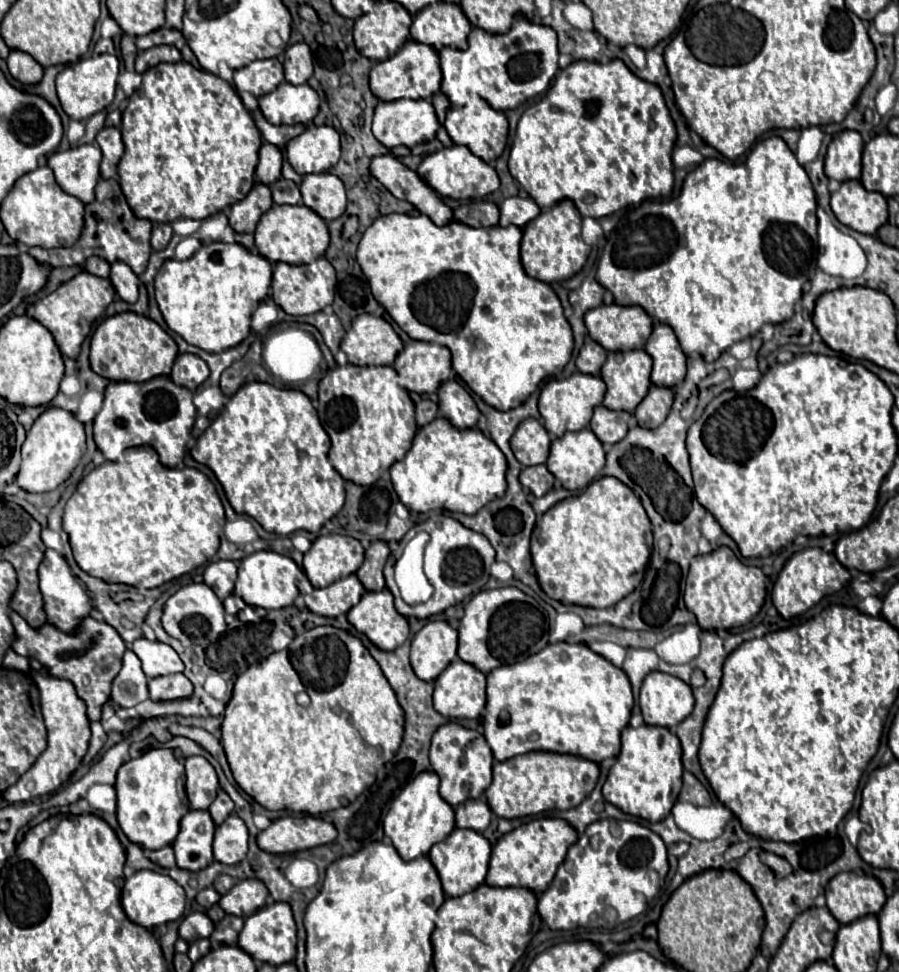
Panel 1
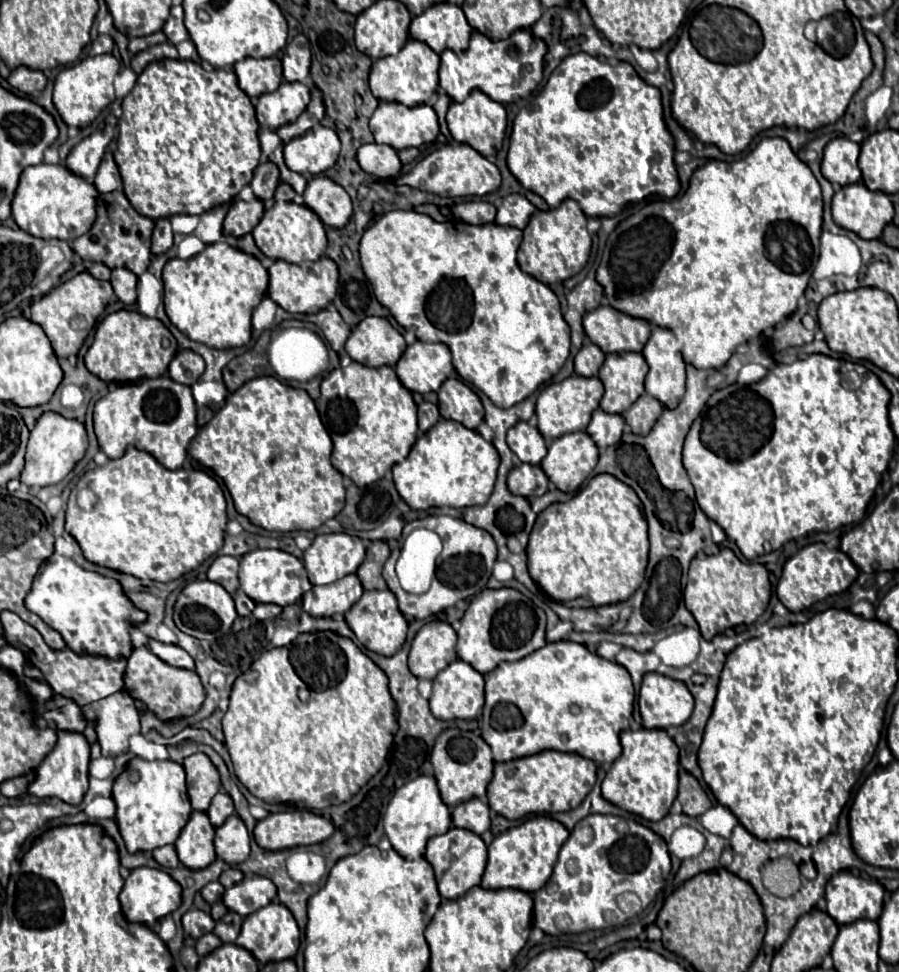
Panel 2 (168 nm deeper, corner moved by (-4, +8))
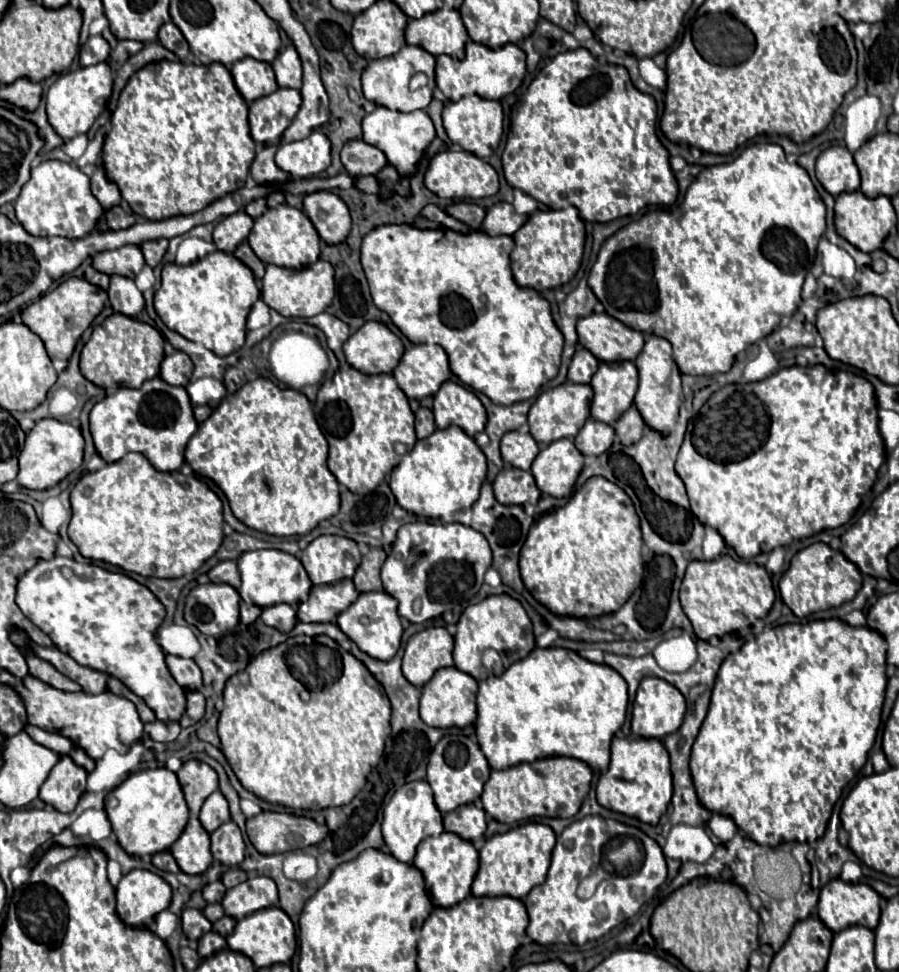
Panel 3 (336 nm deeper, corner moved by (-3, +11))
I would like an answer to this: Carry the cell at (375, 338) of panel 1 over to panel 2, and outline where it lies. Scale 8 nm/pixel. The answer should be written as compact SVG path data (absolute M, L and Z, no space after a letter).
M366 317L346 341L346 353L352 361L366 367L394 367L404 353L404 337L384 317Z

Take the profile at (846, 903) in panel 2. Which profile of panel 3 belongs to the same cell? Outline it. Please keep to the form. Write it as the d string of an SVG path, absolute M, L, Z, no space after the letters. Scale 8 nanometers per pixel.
M837 878L821 888L817 912L821 922L833 932L853 924L875 930L879 924L879 902L881 896L871 886Z

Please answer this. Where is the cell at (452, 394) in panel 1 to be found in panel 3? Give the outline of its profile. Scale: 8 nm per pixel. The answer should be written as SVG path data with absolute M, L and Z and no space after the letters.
M451 380L441 384L439 392L435 394L433 412L437 428L447 428L455 424L463 428L469 436L481 432L487 422L481 400L471 390Z

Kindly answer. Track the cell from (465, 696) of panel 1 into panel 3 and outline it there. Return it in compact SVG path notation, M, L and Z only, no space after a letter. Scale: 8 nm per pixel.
M455 666L441 668L433 674L433 678L423 686L423 696L421 696L421 718L425 724L435 726L435 728L465 728L475 722L477 718L477 680Z

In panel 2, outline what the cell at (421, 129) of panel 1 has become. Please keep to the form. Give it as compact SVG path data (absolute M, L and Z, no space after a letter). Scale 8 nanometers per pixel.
M380 101L378 109L370 117L370 131L372 131L376 143L386 143L386 145L394 147L396 151L408 149L408 147L420 147L424 143L430 143L440 133L438 117L436 117L432 107L428 107L428 105L406 107L402 103L394 103L394 101L392 103Z

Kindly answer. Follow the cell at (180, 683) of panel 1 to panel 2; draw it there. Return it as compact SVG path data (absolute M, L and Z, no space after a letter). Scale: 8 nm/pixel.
M134 647L124 671L124 691L132 699L142 701L142 705L164 723L176 723L178 719L190 717L204 703L204 687L194 671L170 667L168 663L162 663L162 659L158 659L146 647Z

